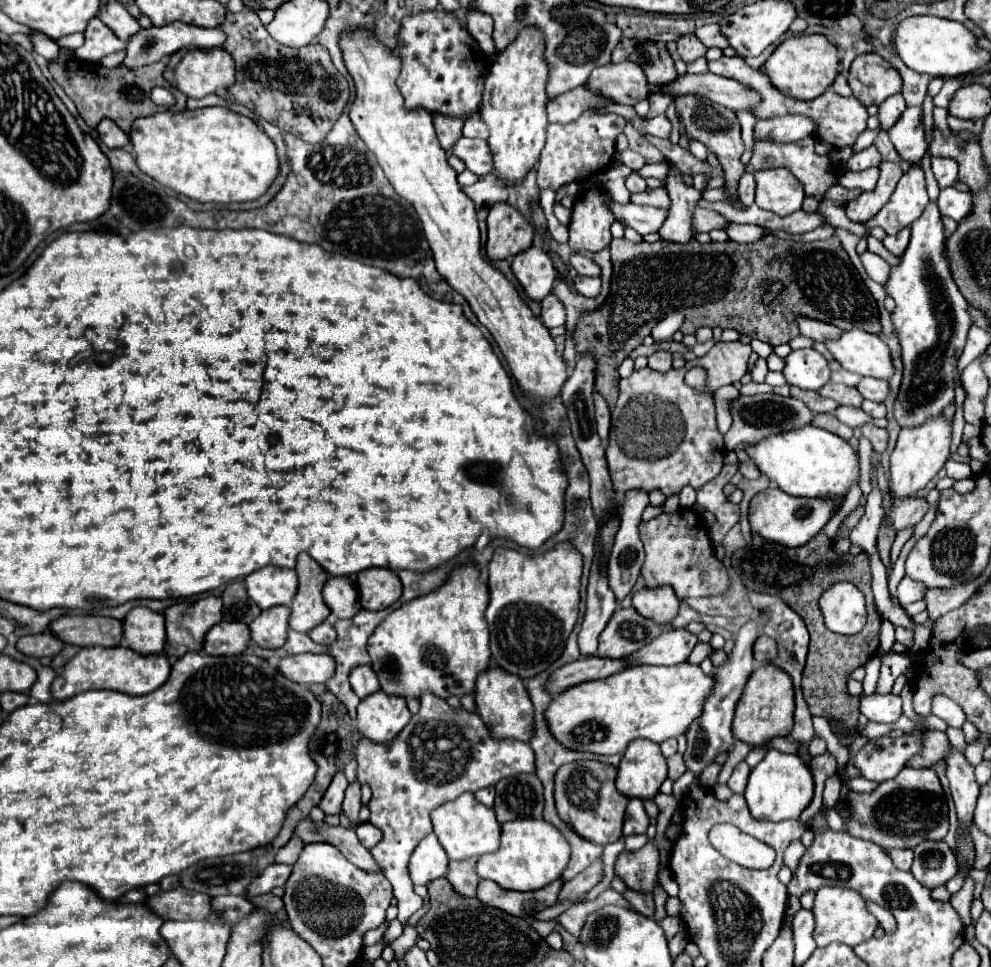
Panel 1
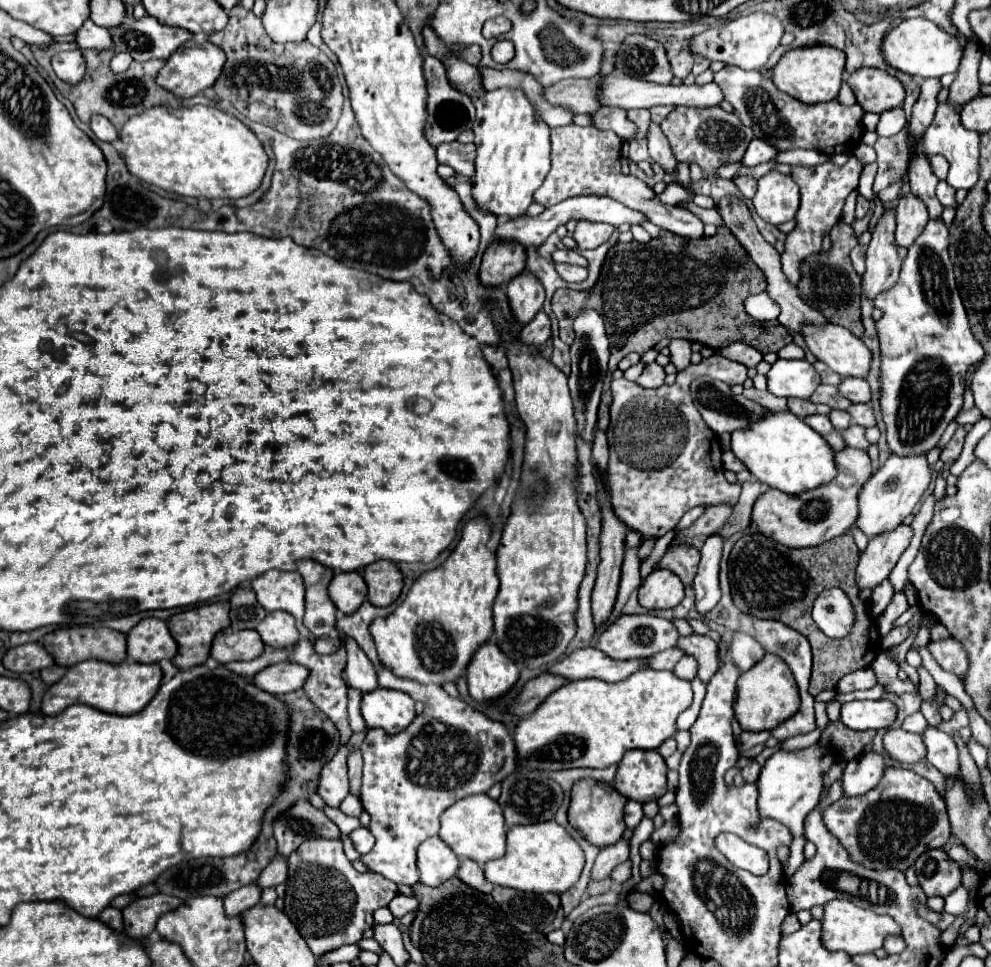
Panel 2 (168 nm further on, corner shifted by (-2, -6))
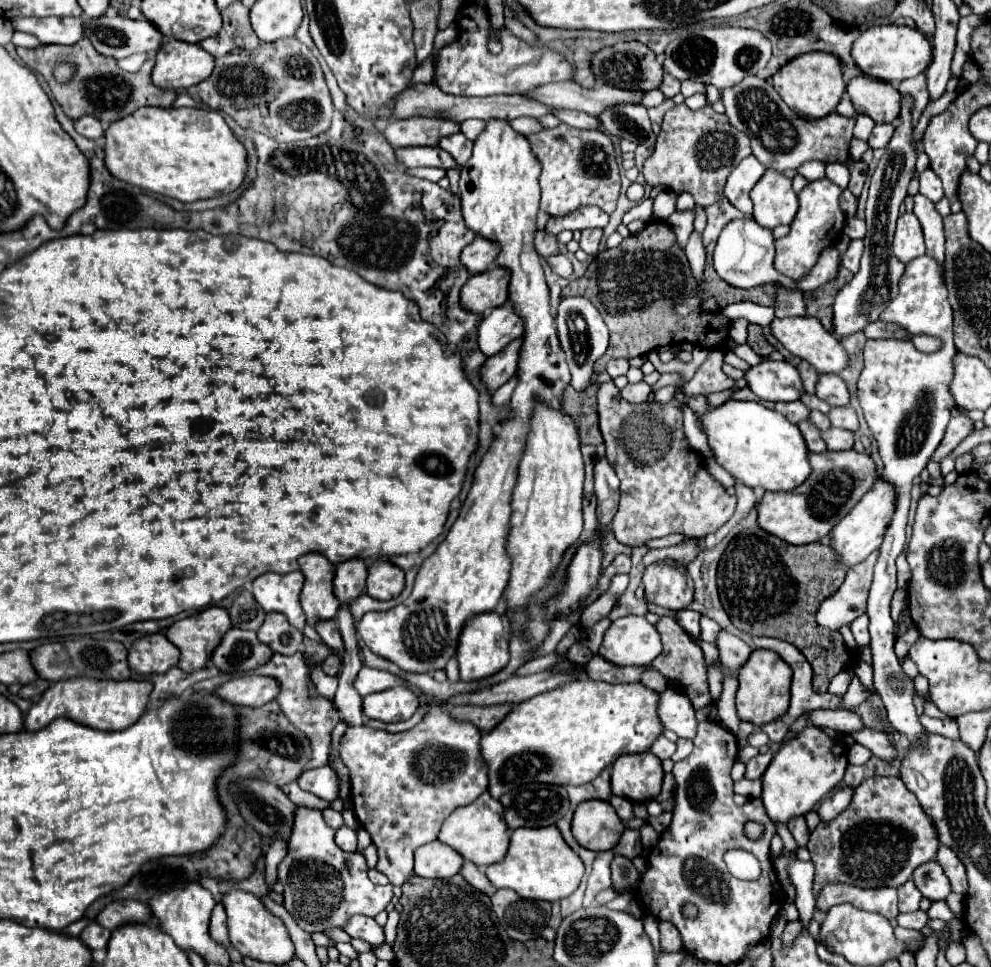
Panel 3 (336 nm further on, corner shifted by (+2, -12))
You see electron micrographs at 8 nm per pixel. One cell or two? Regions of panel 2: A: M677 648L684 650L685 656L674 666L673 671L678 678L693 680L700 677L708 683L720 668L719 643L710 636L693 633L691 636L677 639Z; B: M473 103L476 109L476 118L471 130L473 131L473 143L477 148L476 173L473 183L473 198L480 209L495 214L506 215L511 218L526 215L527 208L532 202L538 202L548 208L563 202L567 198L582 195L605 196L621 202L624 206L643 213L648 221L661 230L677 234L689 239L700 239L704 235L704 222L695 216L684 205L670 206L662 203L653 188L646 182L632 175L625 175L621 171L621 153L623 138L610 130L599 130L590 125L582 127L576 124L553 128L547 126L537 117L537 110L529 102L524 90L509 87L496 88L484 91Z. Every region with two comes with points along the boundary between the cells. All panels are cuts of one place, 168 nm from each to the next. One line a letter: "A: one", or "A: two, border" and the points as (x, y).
A: two, border (685, 655), (688, 654), (696, 660), (697, 676)
B: two, border (551, 129), (550, 166), (541, 183), (533, 192), (533, 200)

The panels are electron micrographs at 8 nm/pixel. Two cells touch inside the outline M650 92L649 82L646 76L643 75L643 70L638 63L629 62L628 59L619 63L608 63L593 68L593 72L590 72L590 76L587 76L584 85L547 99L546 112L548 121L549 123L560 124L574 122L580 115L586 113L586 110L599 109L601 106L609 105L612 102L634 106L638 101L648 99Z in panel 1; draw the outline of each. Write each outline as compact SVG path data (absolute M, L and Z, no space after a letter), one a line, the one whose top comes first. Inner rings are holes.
M623 60L593 68L583 85L593 95L618 104L634 106L648 99L651 88L638 63Z
M583 85L547 99L546 112L549 123L567 124L574 122L589 109L599 109L612 102L603 96L593 95Z

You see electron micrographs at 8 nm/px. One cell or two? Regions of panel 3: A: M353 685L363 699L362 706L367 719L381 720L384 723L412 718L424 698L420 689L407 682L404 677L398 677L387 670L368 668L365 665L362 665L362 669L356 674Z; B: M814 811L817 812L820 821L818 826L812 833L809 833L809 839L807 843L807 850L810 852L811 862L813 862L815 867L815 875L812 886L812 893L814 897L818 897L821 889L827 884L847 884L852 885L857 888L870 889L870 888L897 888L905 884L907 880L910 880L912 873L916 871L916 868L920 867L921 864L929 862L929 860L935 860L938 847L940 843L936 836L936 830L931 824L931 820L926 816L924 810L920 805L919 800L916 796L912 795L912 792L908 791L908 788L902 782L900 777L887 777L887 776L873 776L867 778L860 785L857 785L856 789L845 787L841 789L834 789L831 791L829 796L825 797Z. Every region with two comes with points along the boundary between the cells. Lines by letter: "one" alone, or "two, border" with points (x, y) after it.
A: two, border (422, 698), (410, 687), (396, 684), (388, 686), (382, 691), (369, 693), (363, 699)
B: two, border (853, 789), (849, 802), (844, 809), (833, 818), (821, 822)

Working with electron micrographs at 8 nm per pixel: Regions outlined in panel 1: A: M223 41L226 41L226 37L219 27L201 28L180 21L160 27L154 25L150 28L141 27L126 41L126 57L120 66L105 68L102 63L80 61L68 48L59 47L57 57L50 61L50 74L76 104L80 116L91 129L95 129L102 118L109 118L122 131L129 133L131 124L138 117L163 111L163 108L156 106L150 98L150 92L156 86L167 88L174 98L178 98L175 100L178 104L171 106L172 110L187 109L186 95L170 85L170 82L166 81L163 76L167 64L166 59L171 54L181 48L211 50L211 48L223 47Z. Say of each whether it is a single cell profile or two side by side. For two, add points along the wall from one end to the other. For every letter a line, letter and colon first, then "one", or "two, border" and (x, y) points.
A: two, border (165, 60), (159, 59), (136, 66), (121, 65)

